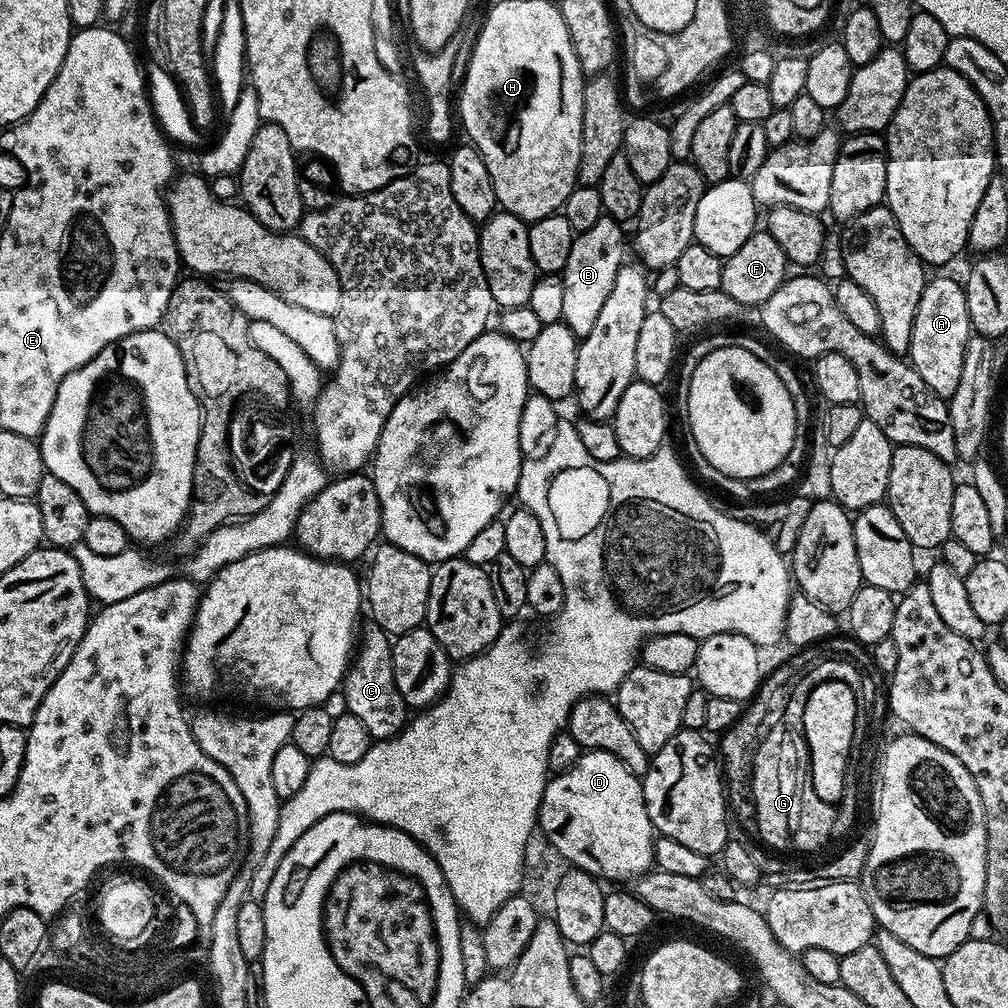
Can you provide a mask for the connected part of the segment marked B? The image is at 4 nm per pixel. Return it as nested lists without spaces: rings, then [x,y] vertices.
[[[605,214],[600,217],[590,230],[579,233],[573,239],[570,246],[570,258],[566,258],[566,266],[563,270],[564,291],[562,305],[562,322],[578,338],[590,334],[594,321],[598,319],[598,313],[614,286],[614,278],[618,274],[620,265],[625,263],[624,256],[624,232],[621,221],[613,220]]]

